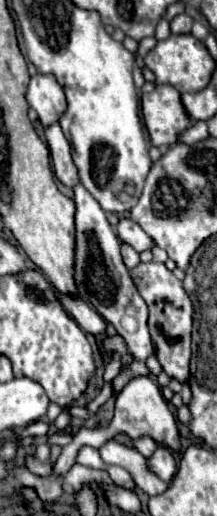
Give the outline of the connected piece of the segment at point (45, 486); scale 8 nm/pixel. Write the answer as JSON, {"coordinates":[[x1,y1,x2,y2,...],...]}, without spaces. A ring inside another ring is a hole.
{"coordinates":[[140,376,140,378,134,378,130,380,124,390,120,392,120,396,116,398,116,414,114,414,114,422,110,422,108,428,104,430,86,430,86,428,80,428,72,442,68,446,62,448,56,464,54,464,54,472,52,476,48,478,42,478,38,474,32,474,28,472,26,468,16,468,16,476,18,480,24,484,24,486,34,486,36,488,36,494,42,498,42,500,58,500,60,494,62,494,62,476,76,464,76,454,82,446,94,446,94,448,100,448,106,440,114,438,116,434,124,432,128,434,130,438,142,438,142,436,150,436,156,444,162,444,164,448,172,450,172,452,180,452,180,432,178,432,178,424,176,424,176,418,172,414,172,410,168,408,168,402,164,400,164,396,160,396,160,388,156,384,154,378,150,376]]}

